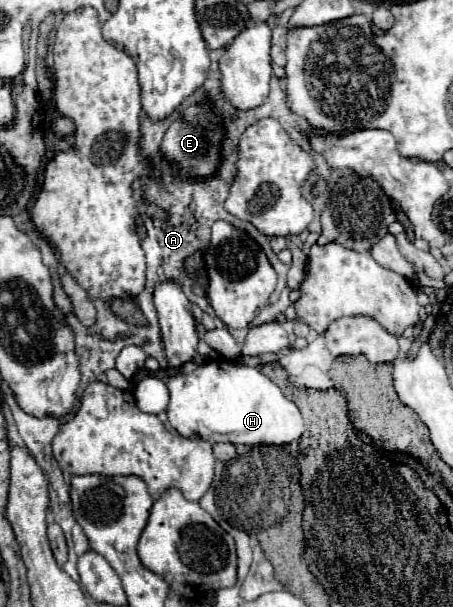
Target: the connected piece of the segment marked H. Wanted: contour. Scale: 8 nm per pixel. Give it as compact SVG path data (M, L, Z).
M220 359L198 365L190 373L178 373L168 379L170 403L168 423L182 437L200 437L232 445L288 445L304 433L304 421L298 407L284 397L276 383L256 367Z

